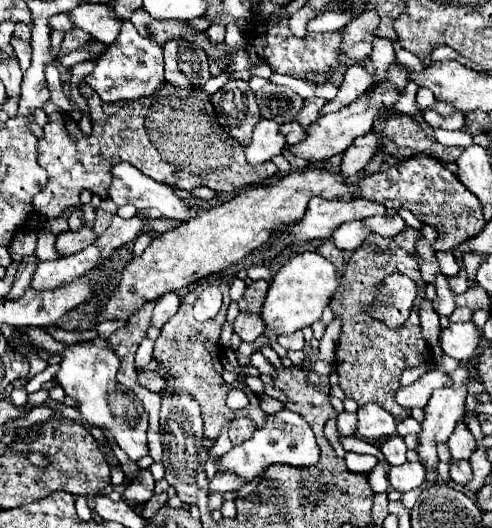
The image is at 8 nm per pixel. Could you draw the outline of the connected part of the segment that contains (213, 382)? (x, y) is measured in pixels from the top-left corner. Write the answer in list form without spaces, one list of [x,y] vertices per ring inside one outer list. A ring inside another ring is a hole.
[[[221,281],[221,293],[223,293],[225,301],[223,301],[223,307],[221,307],[219,315],[217,315],[215,319],[211,319],[211,321],[205,321],[205,323],[195,321],[195,317],[193,317],[193,313],[191,313],[193,301],[197,299],[199,291],[201,291],[201,287],[195,289],[195,291],[191,291],[191,293],[187,293],[187,295],[181,299],[181,307],[179,307],[177,315],[171,317],[171,319],[161,327],[161,333],[159,333],[157,341],[155,341],[153,359],[159,363],[157,373],[161,375],[161,379],[163,379],[163,383],[165,383],[165,385],[163,385],[163,391],[185,391],[187,395],[193,395],[193,397],[197,399],[199,407],[201,407],[203,421],[205,421],[205,439],[209,439],[209,441],[215,441],[215,439],[219,437],[219,433],[221,433],[221,427],[227,425],[229,421],[233,421],[235,417],[249,417],[249,419],[255,421],[255,425],[261,429],[261,427],[265,427],[269,415],[261,409],[259,397],[257,397],[245,383],[233,383],[233,385],[225,383],[223,377],[221,377],[221,373],[219,373],[219,371],[215,369],[215,365],[213,365],[213,355],[211,355],[211,353],[207,351],[207,347],[205,347],[205,341],[209,341],[209,343],[213,343],[213,345],[219,345],[219,335],[221,335],[221,329],[223,329],[223,325],[225,325],[225,311],[227,311],[229,301],[231,301],[231,299],[229,299],[229,283],[227,283],[227,281]],[[233,387],[241,387],[241,389],[247,393],[247,397],[251,399],[251,405],[249,405],[247,409],[243,409],[241,413],[233,413],[233,411],[229,411],[227,405],[225,405],[225,395],[227,395],[227,391],[233,389]]]

